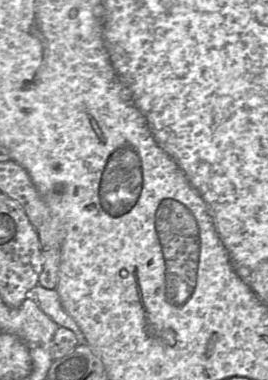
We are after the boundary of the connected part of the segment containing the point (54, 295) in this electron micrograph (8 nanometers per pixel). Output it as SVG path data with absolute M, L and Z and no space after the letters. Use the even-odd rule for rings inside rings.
M37 284L28 292L28 297L34 299L44 313L61 327L66 327L74 332L78 344L86 344L87 340L76 321L65 311L62 306L58 291L47 289Z

